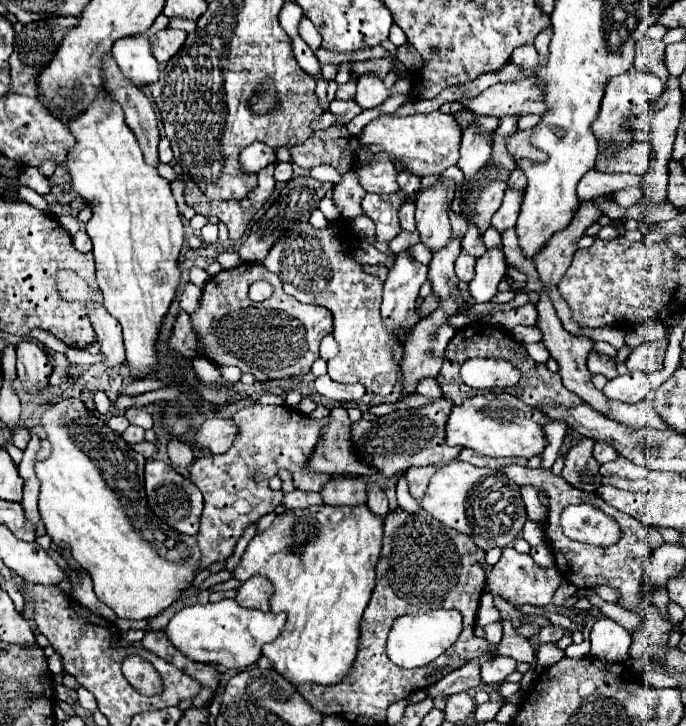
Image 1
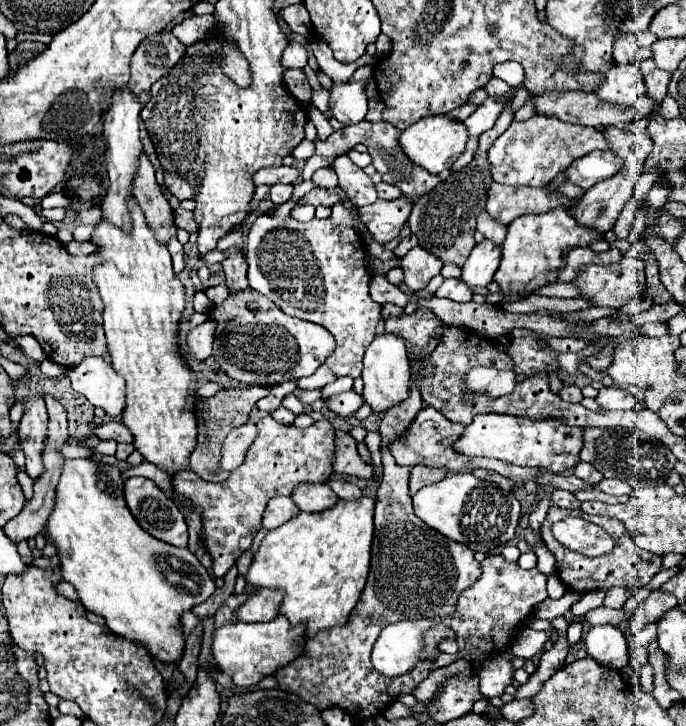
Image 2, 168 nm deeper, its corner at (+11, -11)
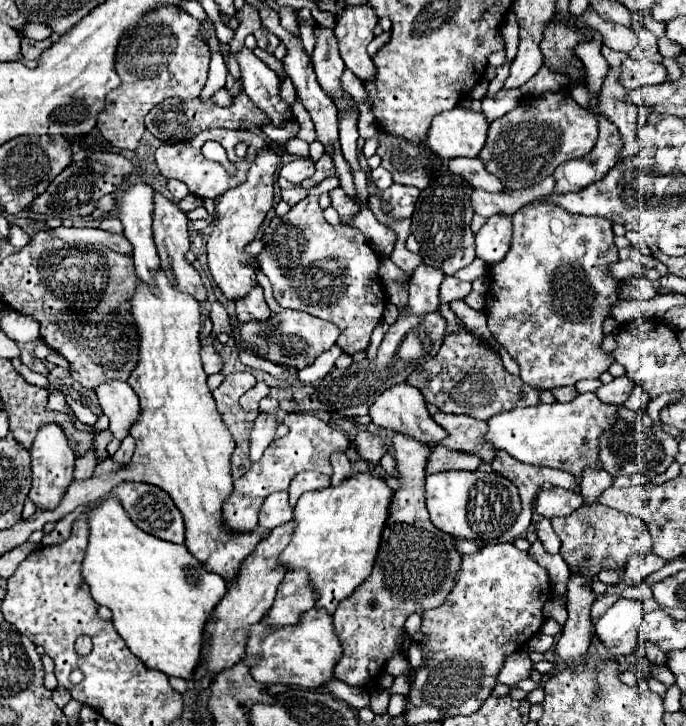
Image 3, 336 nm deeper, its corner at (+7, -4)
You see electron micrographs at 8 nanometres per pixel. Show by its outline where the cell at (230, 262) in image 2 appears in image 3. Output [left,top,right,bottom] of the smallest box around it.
[235,282,271,322]

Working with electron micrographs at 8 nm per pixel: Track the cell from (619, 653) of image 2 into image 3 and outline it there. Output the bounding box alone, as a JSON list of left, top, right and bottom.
[595,598,643,656]

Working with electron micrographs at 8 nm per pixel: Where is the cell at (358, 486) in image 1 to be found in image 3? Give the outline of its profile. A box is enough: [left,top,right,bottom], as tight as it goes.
[289,472,331,506]

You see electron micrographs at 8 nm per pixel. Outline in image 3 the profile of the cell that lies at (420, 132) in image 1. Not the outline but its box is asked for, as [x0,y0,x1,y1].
[425,108,487,160]

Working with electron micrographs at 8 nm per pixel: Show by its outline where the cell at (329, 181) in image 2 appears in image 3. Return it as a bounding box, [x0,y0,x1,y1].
[257,174,385,356]

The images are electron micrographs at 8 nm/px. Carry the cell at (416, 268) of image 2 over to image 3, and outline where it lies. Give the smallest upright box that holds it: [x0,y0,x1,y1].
[407,262,443,314]

